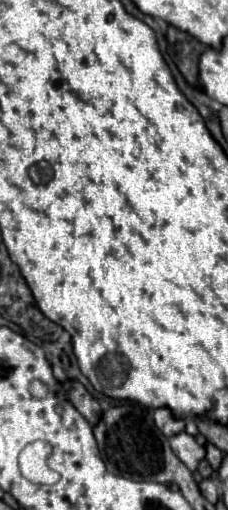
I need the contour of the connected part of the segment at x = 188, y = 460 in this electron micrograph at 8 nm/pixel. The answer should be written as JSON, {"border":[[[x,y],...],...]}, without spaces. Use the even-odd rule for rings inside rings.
{"border":[[[187,432],[175,434],[173,438],[169,438],[169,444],[171,444],[173,452],[177,454],[177,458],[179,458],[191,472],[195,472],[199,460],[205,456],[205,448],[199,446],[199,444],[195,442],[195,438],[193,438],[191,434],[187,434]]]}

